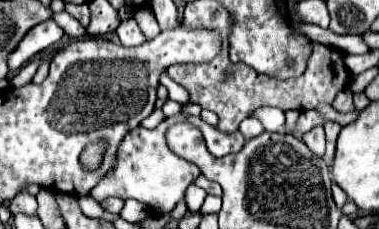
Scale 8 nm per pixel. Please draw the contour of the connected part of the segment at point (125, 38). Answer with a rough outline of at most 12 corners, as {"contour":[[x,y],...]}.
{"contour":[[134,19],[122,21],[116,35],[124,47],[146,43]]}

